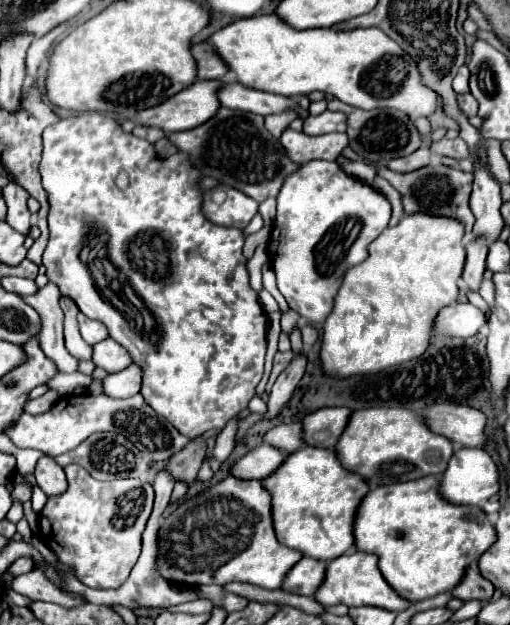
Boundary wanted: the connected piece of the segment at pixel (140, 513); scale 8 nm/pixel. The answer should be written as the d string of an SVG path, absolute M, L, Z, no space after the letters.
M79 464L69 466L69 488L65 494L49 498L39 514L39 536L57 554L63 564L75 568L77 578L91 588L119 588L135 566L141 552L141 532L153 508L153 488L143 480L119 478L113 482L99 482Z

